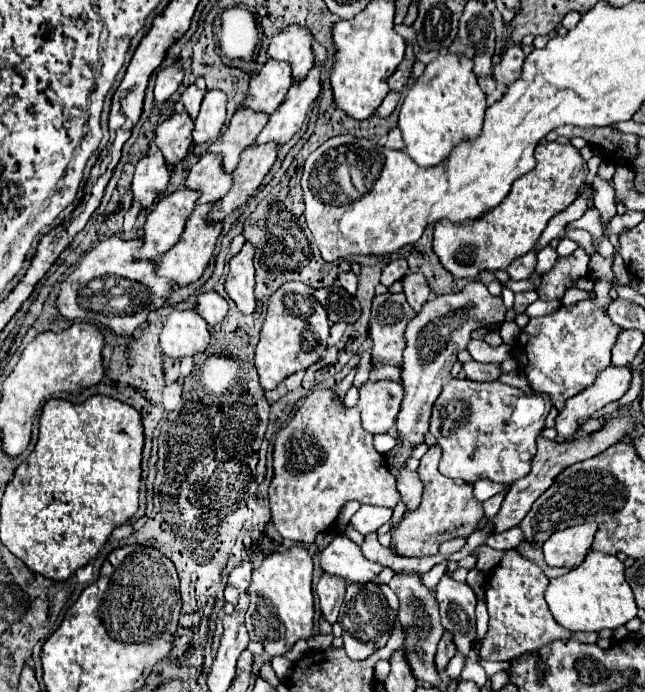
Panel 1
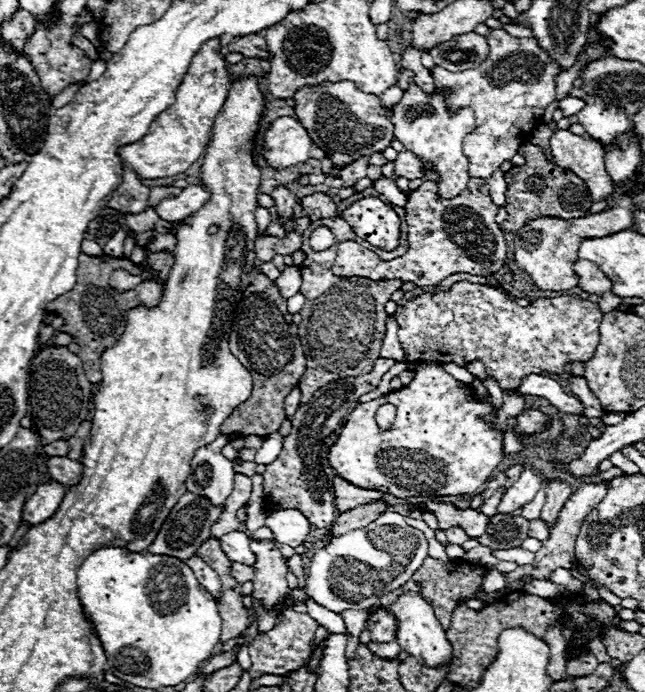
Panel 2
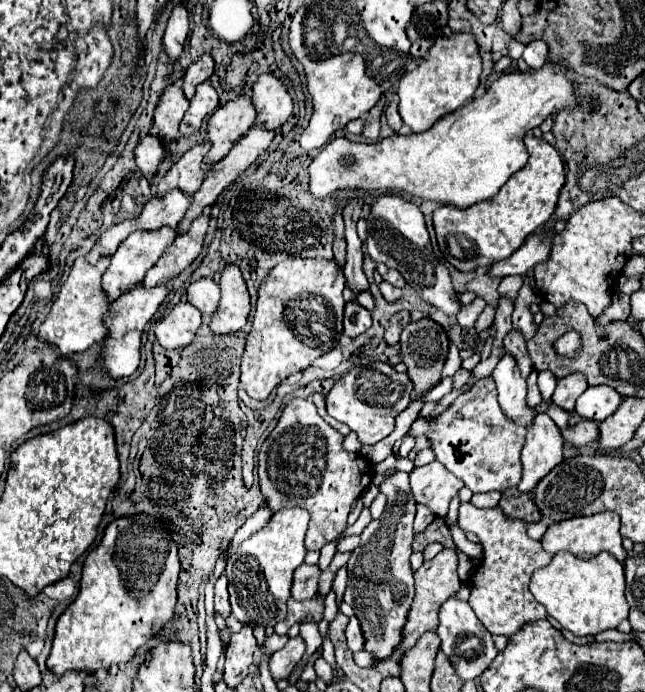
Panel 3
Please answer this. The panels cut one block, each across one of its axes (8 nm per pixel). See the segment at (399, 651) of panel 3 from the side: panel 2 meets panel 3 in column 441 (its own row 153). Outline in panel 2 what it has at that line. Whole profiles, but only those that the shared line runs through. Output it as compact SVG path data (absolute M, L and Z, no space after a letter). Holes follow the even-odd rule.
M558 130L550 140L550 148L556 164L570 168L586 182L594 202L604 200L614 192L614 182L604 166L606 148L598 140L582 138L568 130Z

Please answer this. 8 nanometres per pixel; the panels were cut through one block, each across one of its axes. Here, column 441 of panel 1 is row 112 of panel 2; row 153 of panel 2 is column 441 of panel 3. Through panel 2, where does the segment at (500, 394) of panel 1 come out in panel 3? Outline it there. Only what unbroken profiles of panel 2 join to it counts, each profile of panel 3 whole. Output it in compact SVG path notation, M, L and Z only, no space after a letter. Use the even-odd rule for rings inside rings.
M492 376L472 384L470 392L460 394L436 420L416 418L410 428L412 436L426 436L430 440L436 460L472 492L504 492L520 484L520 448L524 446L526 432L522 424L512 424L512 420L500 412Z

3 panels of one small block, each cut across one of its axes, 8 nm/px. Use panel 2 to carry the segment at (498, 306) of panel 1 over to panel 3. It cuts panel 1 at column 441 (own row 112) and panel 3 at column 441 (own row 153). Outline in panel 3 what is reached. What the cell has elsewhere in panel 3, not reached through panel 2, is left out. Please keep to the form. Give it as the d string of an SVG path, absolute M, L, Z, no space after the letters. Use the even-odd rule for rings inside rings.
M420 318L418 322L410 322L404 328L404 332L400 336L400 354L402 354L402 362L408 368L406 374L414 384L414 396L424 396L436 384L440 384L440 376L442 376L442 368L444 368L444 362L448 356L448 348L450 348L448 332L432 318Z

